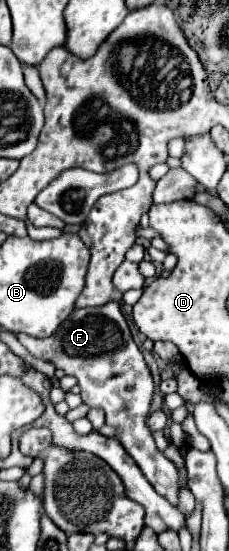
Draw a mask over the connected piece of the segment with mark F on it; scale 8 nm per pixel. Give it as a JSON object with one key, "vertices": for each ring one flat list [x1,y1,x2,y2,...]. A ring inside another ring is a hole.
{"vertices":[[108,302,96,308,76,308,48,338,30,338,18,334,22,346,38,358,50,360,56,368,78,378,82,388,82,400,92,408,102,408,106,412,106,424,118,432,120,444,140,466,154,490,164,496,170,504,178,504,178,470,154,444,152,432,146,428,146,418,150,412,150,400,154,392,154,382,150,370,130,336,126,318,120,312,118,302]]}

